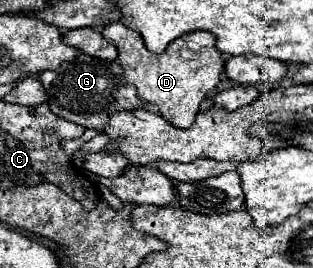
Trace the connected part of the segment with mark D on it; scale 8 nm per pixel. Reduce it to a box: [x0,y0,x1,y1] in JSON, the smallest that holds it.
[100,21,224,129]

